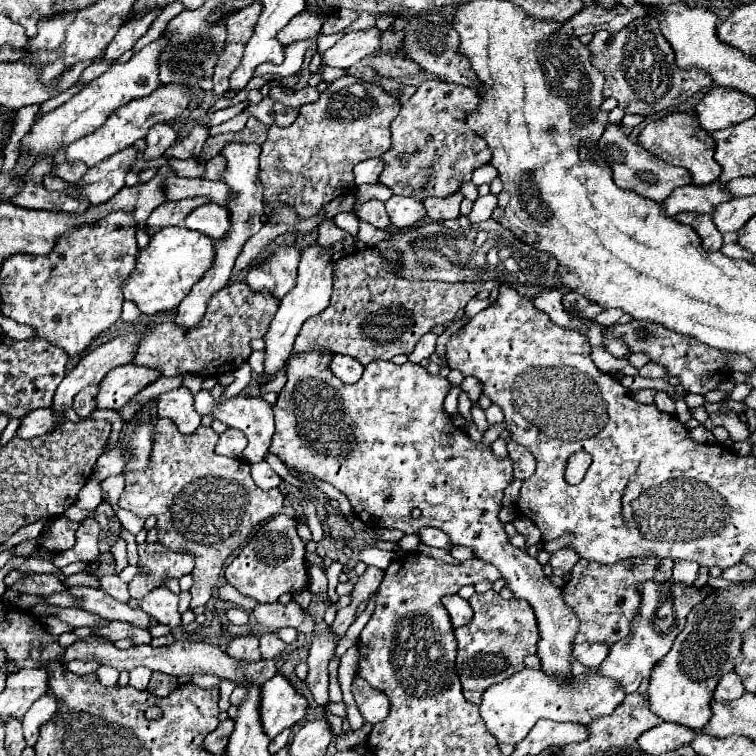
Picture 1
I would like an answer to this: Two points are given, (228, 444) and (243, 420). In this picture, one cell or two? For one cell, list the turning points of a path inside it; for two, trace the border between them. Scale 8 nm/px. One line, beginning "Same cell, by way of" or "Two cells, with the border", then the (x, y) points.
Two cells, with the border (229, 427), (241, 430), (248, 439), (249, 445), (246, 446), (246, 449), (244, 450), (244, 453), (242, 454), (241, 458)

